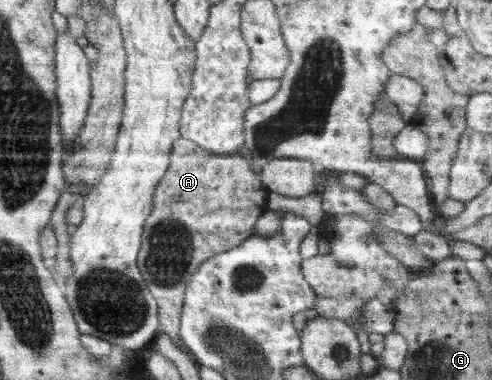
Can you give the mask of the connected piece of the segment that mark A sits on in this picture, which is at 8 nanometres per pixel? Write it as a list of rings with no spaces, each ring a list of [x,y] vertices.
[[[184,138],[176,139],[172,144],[170,168],[154,192],[154,210],[143,226],[137,266],[146,281],[146,286],[156,299],[159,330],[170,336],[174,344],[189,356],[190,352],[179,338],[180,313],[186,285],[191,275],[197,272],[208,258],[236,248],[253,234],[258,217],[267,210],[267,194],[260,174],[252,170],[250,162],[244,160],[243,156],[218,156]]]

